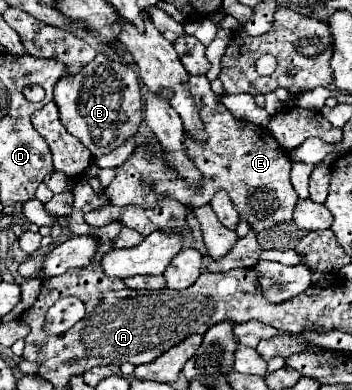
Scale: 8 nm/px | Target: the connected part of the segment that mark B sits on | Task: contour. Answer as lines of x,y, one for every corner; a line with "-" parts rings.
98,53
96,59
82,69
82,73
64,75
54,87
54,103
58,105
60,121
66,131
80,139
95,157
114,151
126,139
134,137
144,119
138,75
134,69
108,59
104,53

